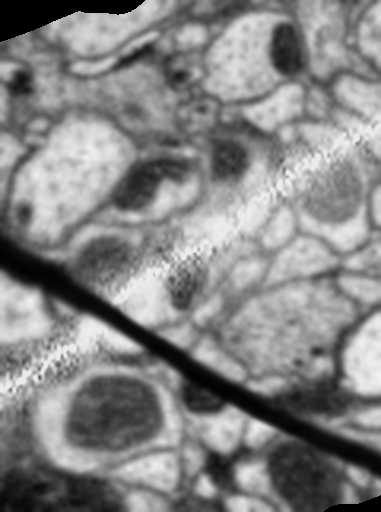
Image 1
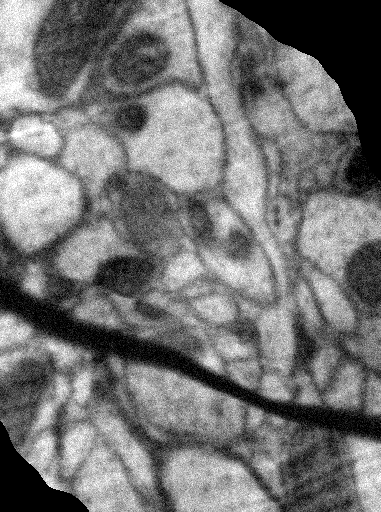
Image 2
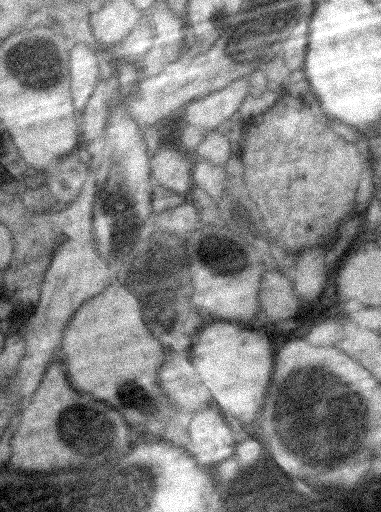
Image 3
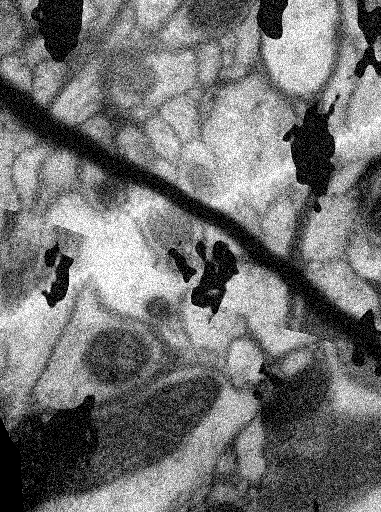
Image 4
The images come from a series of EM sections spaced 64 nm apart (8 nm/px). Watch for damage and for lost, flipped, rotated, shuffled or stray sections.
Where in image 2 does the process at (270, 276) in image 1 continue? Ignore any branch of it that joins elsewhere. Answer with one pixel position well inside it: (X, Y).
(242, 376)

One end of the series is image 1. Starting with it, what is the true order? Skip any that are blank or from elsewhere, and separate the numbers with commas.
1, 4, 2, 3

